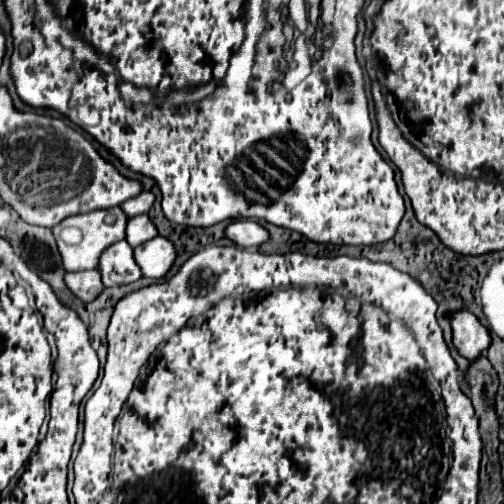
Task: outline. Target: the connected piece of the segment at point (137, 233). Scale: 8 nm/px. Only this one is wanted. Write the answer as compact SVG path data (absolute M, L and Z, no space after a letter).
M141 214L141 216L133 216L129 220L129 228L127 228L127 242L137 248L139 244L151 240L157 236L157 228L155 224L151 222L151 218L147 214Z

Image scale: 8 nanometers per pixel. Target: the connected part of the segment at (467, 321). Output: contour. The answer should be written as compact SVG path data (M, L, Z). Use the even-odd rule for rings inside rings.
M467 310L455 312L451 316L451 328L453 328L453 346L463 358L475 362L481 354L487 354L491 346L491 334L477 320L475 314Z

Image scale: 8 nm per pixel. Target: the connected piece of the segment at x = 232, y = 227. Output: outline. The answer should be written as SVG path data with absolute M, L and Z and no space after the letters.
M239 220L229 224L225 230L225 236L243 248L261 246L265 240L269 240L269 232L259 222L253 222L253 220Z

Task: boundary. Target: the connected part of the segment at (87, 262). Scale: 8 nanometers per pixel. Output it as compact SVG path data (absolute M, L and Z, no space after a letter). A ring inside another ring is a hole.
M115 206L115 208L107 208L107 210L93 210L93 212L87 212L87 214L77 214L77 216L69 216L65 218L61 224L57 224L57 228L53 228L53 234L57 238L57 244L59 244L59 252L63 256L63 264L65 264L65 270L67 272L79 272L79 270L93 270L99 266L99 258L101 254L113 246L115 242L119 240L125 240L125 228L127 228L127 216L125 212ZM67 226L77 226L83 230L83 240L81 244L77 246L69 246L61 240L61 230L67 228Z

